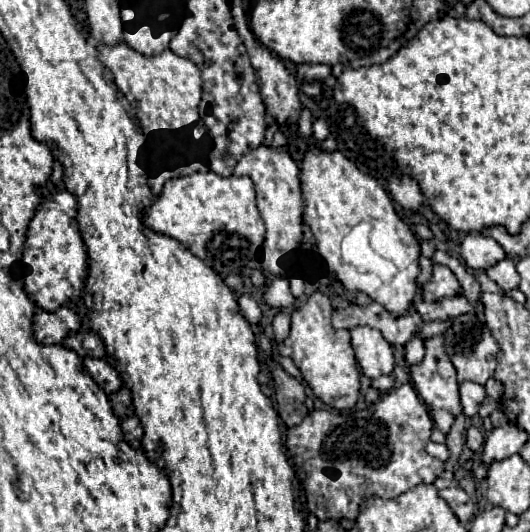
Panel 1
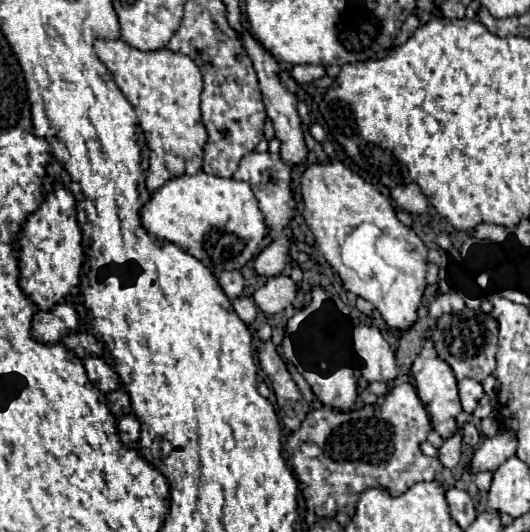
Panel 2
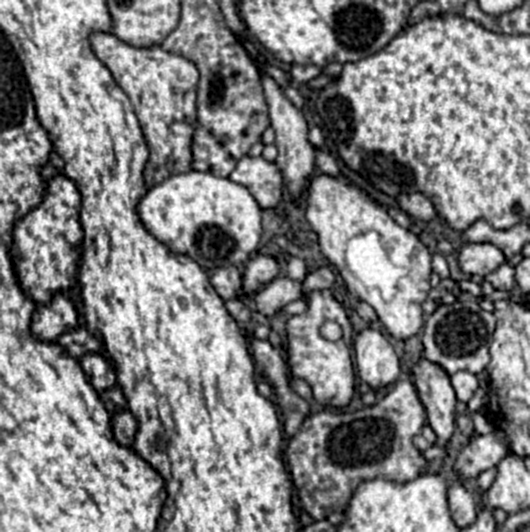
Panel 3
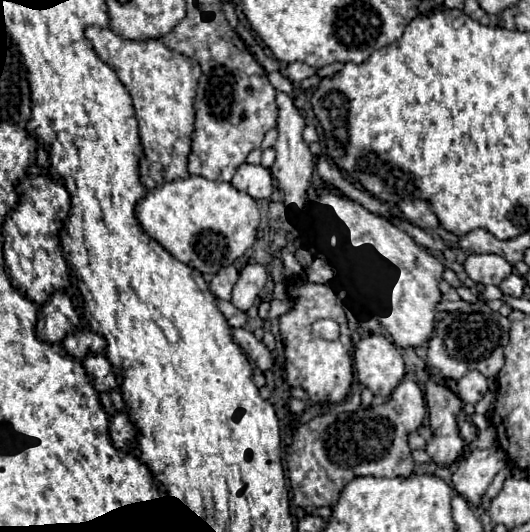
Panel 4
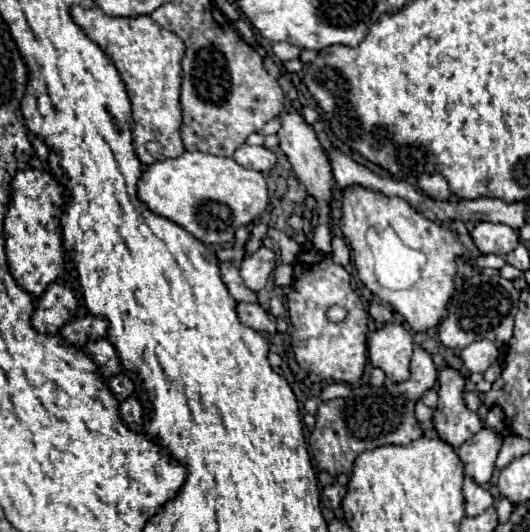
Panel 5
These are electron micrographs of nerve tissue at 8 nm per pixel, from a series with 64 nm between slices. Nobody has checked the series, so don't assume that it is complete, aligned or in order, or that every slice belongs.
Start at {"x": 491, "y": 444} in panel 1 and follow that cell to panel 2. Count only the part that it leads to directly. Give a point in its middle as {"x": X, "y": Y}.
{"x": 496, "y": 450}

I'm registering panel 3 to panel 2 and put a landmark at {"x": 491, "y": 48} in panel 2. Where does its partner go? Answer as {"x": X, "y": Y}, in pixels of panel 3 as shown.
{"x": 489, "y": 44}

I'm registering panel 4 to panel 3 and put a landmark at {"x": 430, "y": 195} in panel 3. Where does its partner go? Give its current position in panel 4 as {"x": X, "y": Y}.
{"x": 428, "y": 199}

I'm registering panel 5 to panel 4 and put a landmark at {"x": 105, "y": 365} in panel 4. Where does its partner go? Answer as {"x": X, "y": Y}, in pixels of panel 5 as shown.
{"x": 112, "y": 349}

